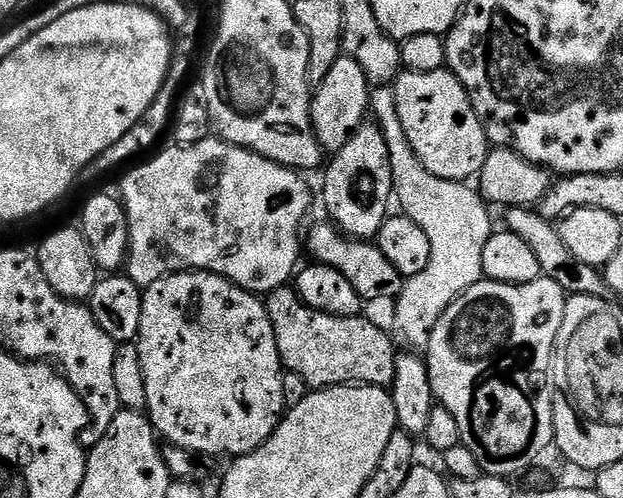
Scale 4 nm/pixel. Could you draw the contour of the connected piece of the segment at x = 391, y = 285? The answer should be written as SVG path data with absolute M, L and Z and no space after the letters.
M324 222L315 224L313 228L311 228L312 226L308 228L308 254L310 251L316 262L327 265L331 269L339 269L339 273L343 273L343 277L347 277L347 281L351 281L351 285L355 285L355 293L359 293L359 297L363 301L369 302L369 299L373 303L379 302L380 299L396 301L401 295L406 276L399 274L395 265L391 265L391 261L387 261L387 257L383 257L376 242L351 239L348 235L338 231L332 222Z

